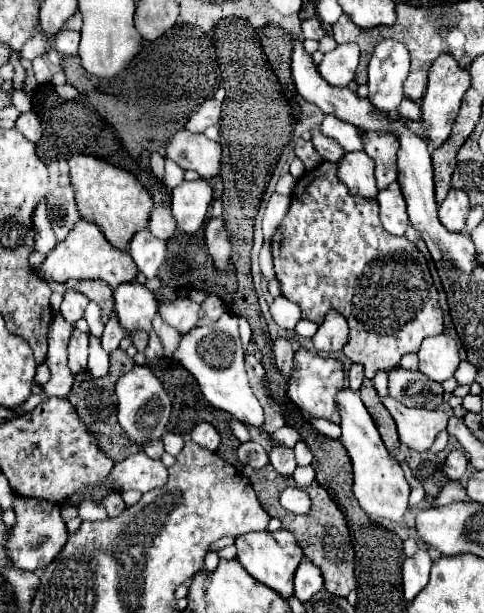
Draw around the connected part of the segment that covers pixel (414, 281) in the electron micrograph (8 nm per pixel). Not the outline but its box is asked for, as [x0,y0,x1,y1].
[271,161,443,379]

